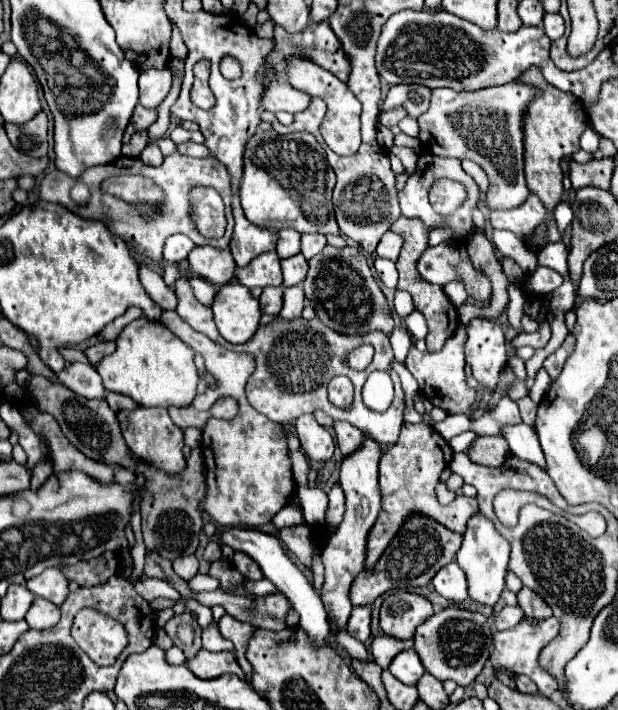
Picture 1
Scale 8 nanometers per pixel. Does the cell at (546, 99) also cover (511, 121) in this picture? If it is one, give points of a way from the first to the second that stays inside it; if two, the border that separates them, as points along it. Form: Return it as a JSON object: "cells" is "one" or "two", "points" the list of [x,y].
{"cells":"two","points":[[517,81],[521,84],[527,84],[528,87],[535,87],[538,90],[538,94],[528,103],[523,116],[524,175]]}

